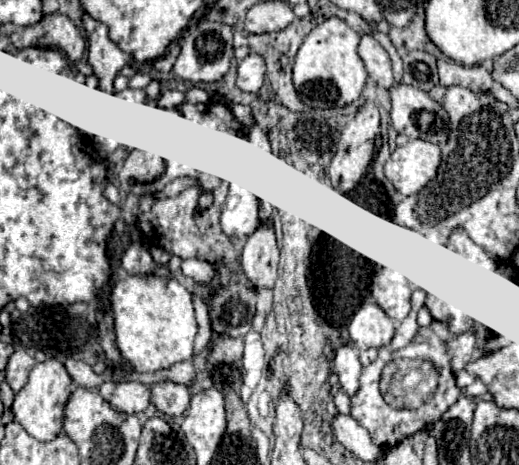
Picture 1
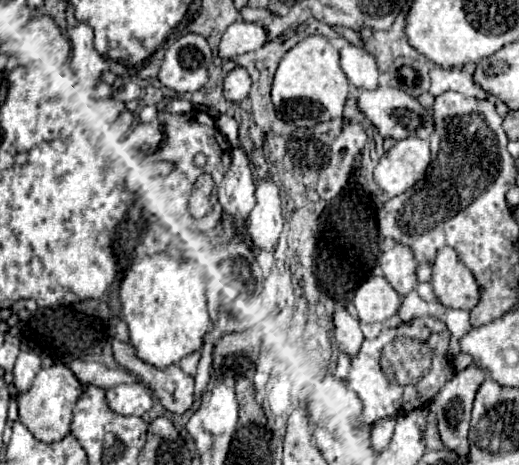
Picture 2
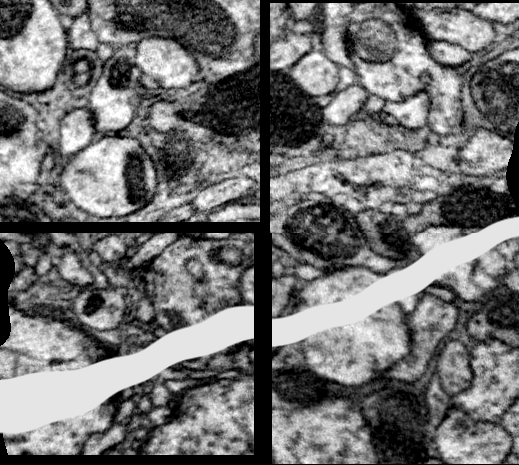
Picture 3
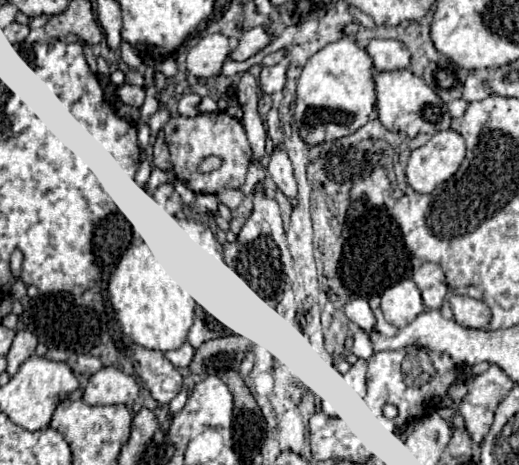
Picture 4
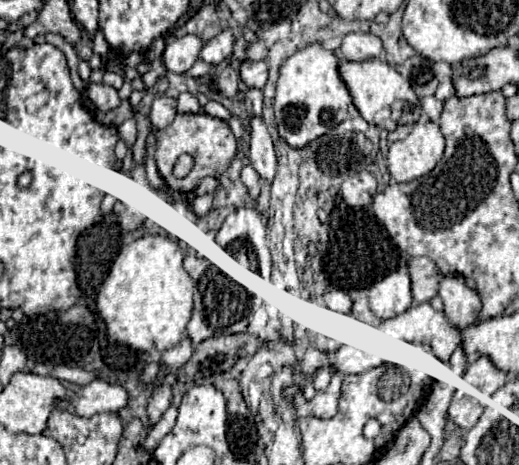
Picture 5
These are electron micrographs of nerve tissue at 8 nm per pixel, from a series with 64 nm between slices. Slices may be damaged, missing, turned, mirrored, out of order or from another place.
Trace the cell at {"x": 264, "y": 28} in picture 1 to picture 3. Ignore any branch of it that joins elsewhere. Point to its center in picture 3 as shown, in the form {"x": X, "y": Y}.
{"x": 70, "y": 267}

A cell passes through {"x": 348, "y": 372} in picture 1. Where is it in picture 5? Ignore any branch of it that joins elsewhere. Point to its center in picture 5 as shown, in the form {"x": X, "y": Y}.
{"x": 335, "y": 299}

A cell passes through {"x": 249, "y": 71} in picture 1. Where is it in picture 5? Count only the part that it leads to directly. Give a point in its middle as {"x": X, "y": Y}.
{"x": 254, "y": 73}

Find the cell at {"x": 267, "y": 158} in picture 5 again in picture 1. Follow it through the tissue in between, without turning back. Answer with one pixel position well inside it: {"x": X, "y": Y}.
{"x": 260, "y": 260}

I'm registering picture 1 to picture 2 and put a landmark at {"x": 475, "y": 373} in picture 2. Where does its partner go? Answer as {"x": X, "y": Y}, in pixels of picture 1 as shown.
{"x": 474, "y": 394}

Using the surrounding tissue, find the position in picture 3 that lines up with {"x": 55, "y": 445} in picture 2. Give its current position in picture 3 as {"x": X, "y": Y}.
{"x": 515, "y": 432}

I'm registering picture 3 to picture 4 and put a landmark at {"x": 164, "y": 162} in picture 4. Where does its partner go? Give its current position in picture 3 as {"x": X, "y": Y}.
{"x": 220, "y": 360}

